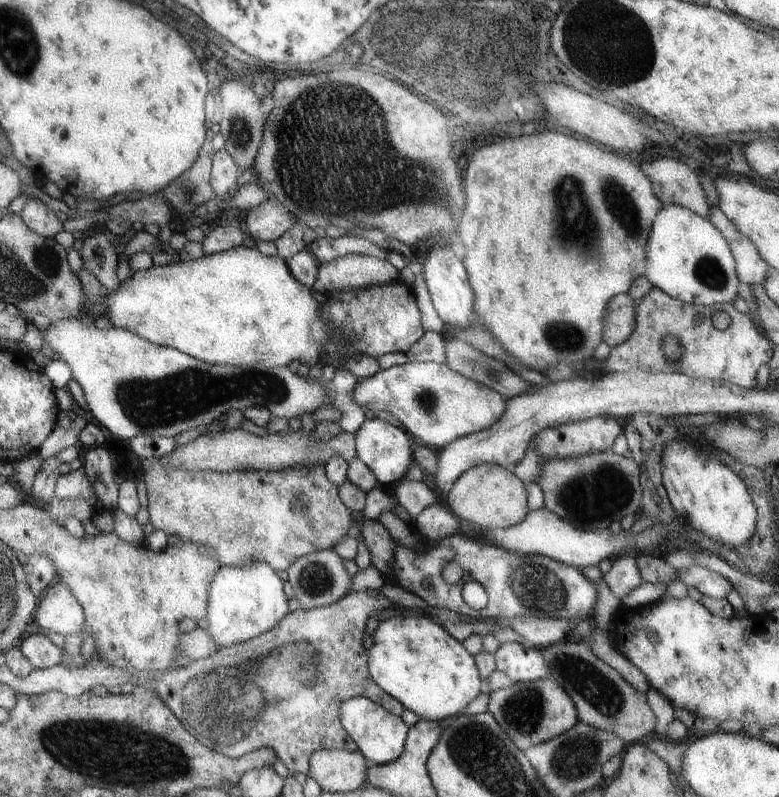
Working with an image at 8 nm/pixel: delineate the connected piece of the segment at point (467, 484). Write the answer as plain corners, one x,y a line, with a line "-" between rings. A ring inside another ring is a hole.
479,463
462,472
447,488
447,504
451,512
458,520
467,520
475,528
492,529
507,528
519,524
528,513
526,502
526,488
524,484
513,474
511,469
499,466
495,463

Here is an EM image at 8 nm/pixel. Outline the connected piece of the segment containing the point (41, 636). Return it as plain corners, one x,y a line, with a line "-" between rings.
43,631
25,635
18,647
34,668
49,668
61,660
62,650
53,645

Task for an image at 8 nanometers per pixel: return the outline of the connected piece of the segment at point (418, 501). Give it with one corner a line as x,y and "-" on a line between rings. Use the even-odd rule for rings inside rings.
401,478
393,486
392,495
395,496
397,503
415,519
425,508
437,505
437,498
421,480

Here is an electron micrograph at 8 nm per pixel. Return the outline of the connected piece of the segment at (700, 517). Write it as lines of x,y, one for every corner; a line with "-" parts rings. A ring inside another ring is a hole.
671,440
661,452
661,480
673,510
695,530
731,548
741,546
755,528
755,505
741,478
689,440

